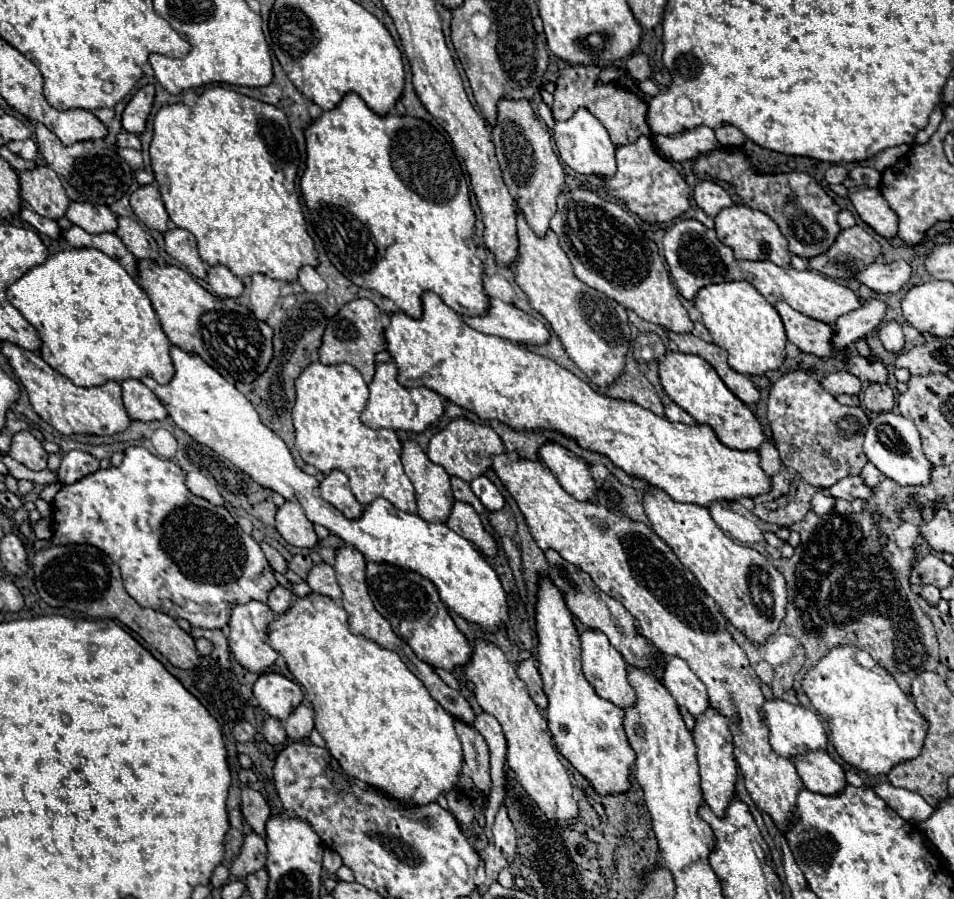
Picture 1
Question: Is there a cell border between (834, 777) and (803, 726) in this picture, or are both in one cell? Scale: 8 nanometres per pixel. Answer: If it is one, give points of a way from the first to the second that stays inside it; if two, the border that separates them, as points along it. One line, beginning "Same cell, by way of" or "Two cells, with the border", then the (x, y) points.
Two cells, with the border (792, 760), (795, 757), (798, 757), (799, 755), (807, 754), (808, 752), (814, 750), (826, 751)

